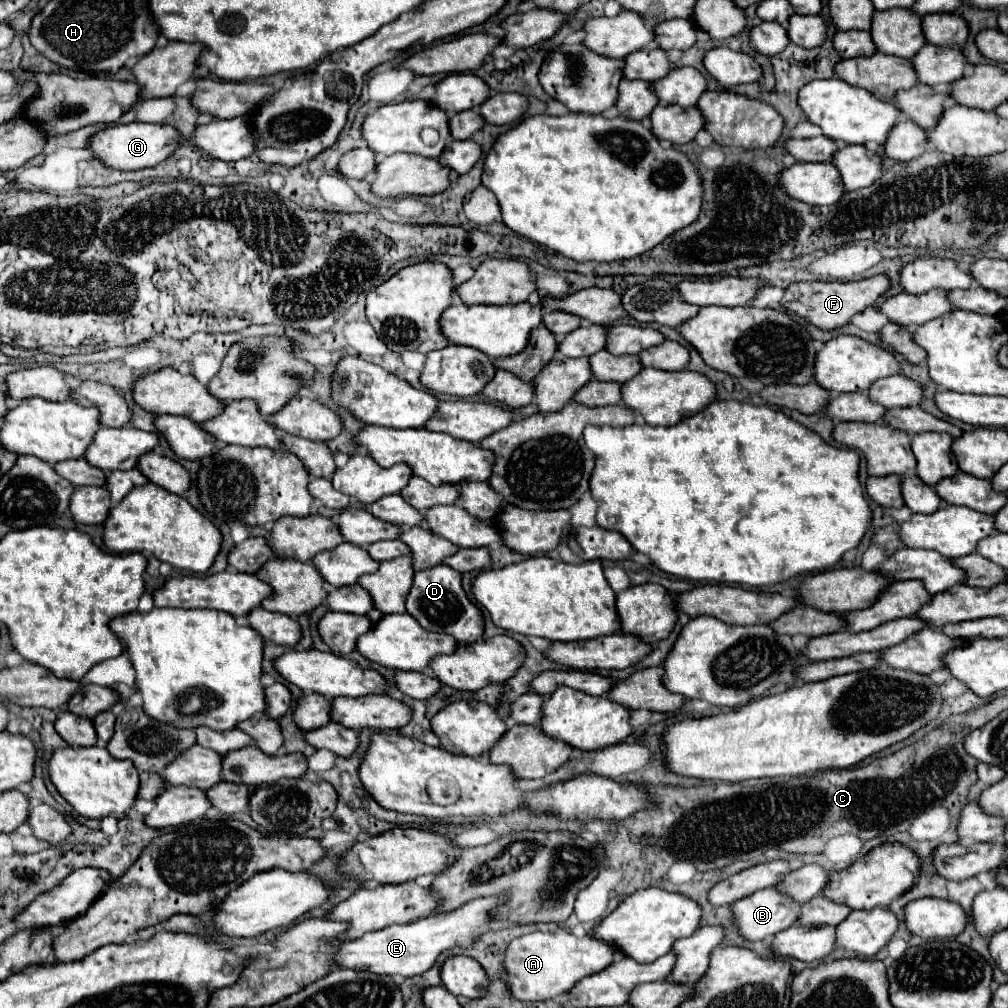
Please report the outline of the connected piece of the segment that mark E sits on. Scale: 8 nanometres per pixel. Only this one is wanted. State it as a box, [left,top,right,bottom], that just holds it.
[334,898,498,976]

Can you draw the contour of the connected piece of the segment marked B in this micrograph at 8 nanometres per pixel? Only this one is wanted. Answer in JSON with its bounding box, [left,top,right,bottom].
[734,886,798,942]

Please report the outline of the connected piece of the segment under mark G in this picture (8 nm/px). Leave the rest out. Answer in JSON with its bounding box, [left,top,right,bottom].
[88,122,178,172]

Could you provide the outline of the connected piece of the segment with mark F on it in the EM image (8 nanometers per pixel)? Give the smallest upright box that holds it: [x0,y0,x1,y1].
[782,274,890,330]

